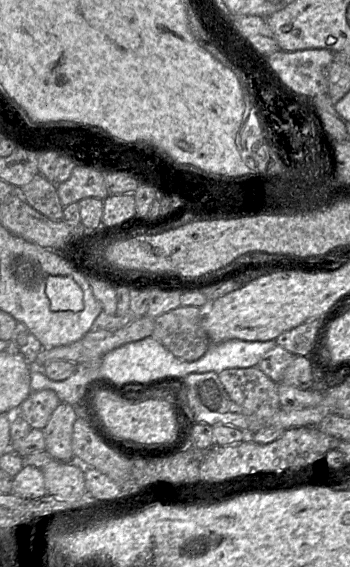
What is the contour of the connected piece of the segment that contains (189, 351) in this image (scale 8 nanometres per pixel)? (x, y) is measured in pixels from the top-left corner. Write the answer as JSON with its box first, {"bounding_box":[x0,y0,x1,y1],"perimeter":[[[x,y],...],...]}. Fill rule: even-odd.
{"bounding_box":[152,306,210,362],"perimeter":[[[180,306],[154,319],[152,337],[176,358],[193,362],[202,357],[210,346],[203,329],[205,309]]]}

